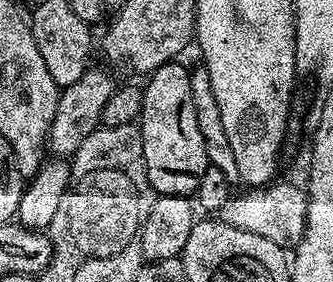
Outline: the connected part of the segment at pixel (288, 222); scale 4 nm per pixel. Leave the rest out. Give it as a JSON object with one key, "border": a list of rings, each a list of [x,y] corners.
{"border":[[[288,181],[278,182],[247,190],[247,195],[235,194],[220,210],[222,222],[236,229],[244,229],[248,233],[257,233],[260,237],[268,237],[268,241],[276,241],[276,245],[281,247],[297,247],[298,242],[304,237],[306,228],[308,195],[303,188]]]}

